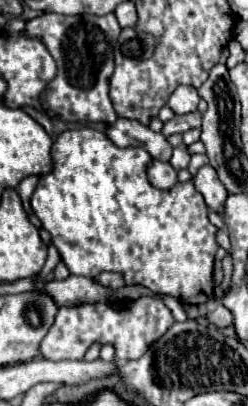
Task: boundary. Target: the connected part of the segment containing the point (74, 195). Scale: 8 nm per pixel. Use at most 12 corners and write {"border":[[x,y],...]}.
{"border":[[65,130],[33,210],[71,274],[213,298],[217,228],[143,148]]}

